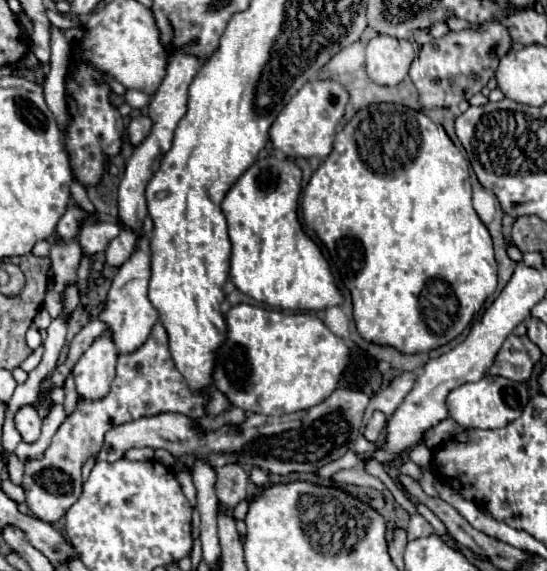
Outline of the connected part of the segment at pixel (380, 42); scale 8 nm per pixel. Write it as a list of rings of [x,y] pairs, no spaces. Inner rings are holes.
[[[380,34],[366,46],[366,72],[380,86],[396,86],[408,76],[418,52],[418,44],[410,40]]]

